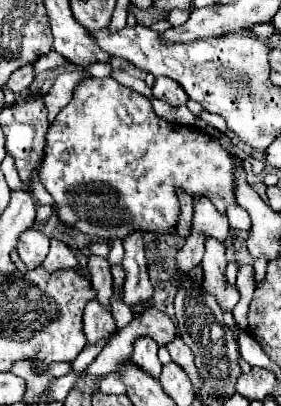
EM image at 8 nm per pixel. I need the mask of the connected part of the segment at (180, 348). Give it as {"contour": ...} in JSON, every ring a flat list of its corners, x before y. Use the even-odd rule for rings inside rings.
{"contour":[[176,338,174,342,168,342,164,348,170,352,170,356,172,356,172,360,174,360,176,364,180,364,188,374,192,374,192,378,194,378,194,382,196,382,198,370,196,370,196,366,194,366,194,356,192,356,190,348,188,348,180,338]]}

